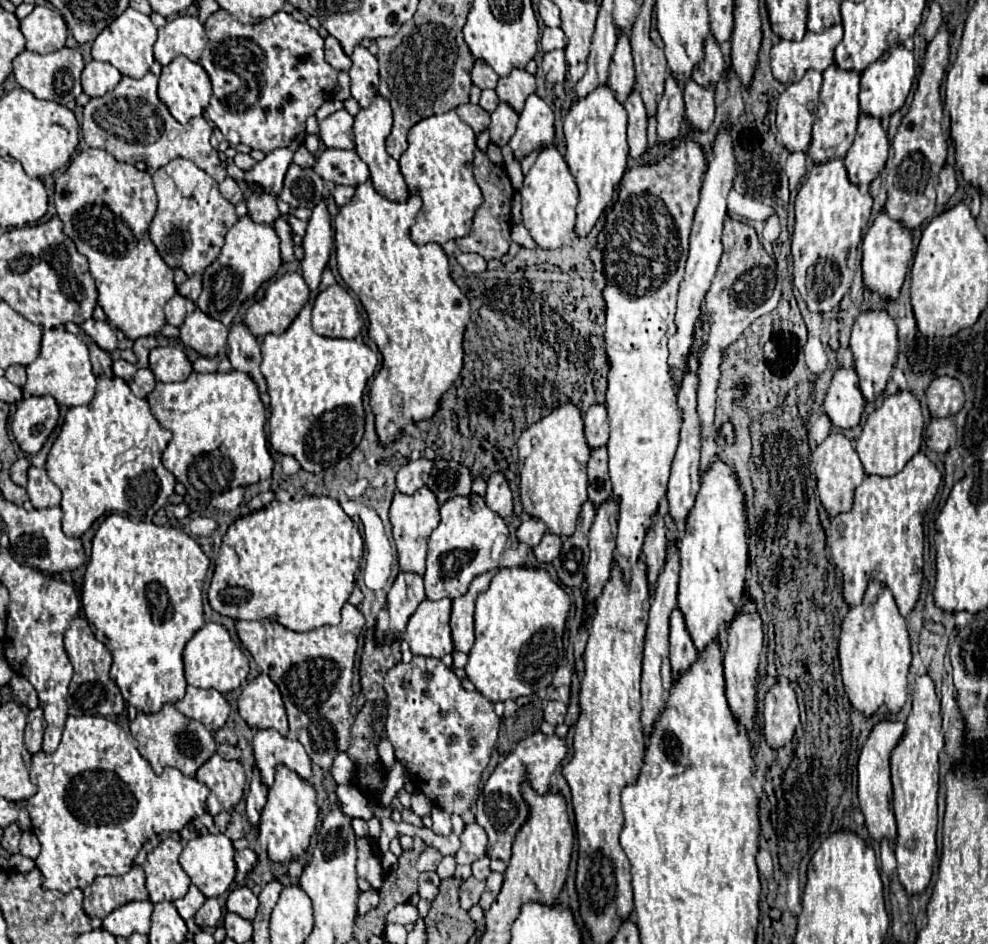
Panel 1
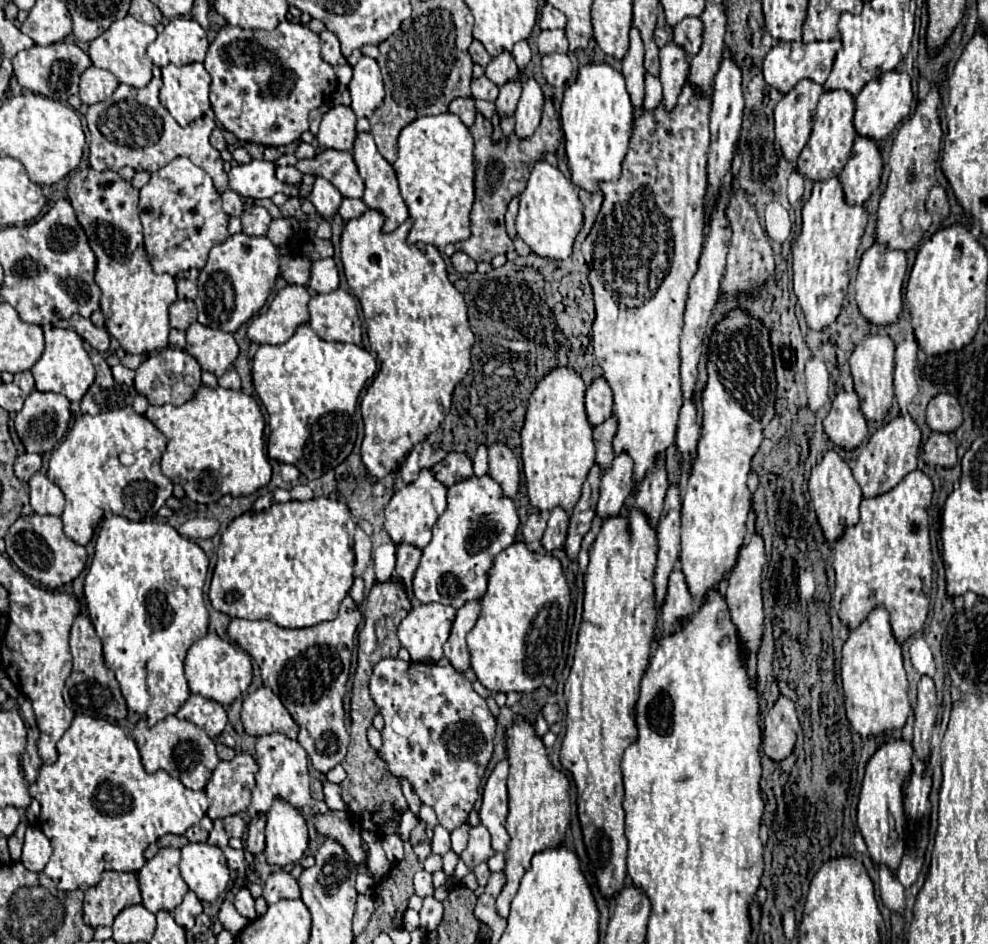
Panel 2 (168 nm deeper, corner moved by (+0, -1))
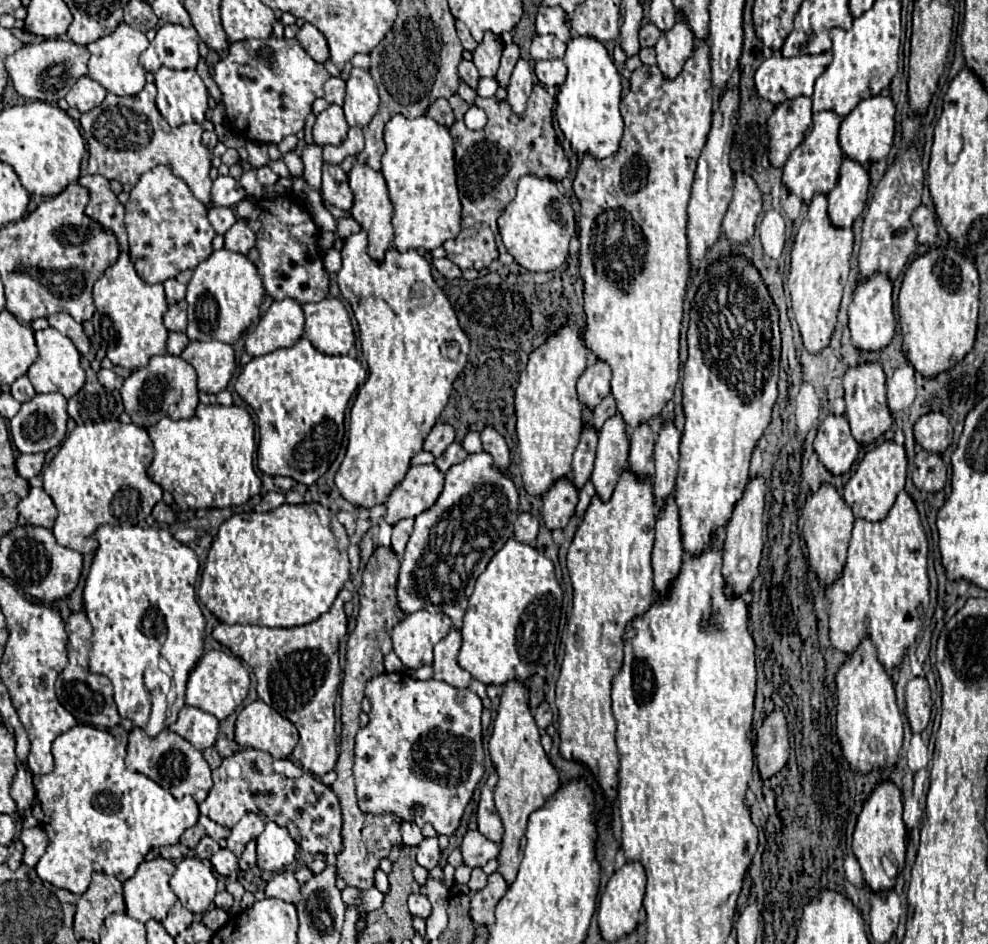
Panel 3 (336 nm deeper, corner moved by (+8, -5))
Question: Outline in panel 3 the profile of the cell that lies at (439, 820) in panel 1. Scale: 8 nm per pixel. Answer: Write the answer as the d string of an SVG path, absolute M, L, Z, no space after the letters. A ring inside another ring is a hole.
M424 838L418 846L416 852L416 862L424 866L426 870L432 870L440 860L440 850L438 850L438 838Z

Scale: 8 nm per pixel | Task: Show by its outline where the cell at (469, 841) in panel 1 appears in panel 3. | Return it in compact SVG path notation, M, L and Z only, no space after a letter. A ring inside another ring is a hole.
M468 830L460 850L462 850L464 864L470 868L476 868L476 866L484 866L488 860L496 858L500 852L500 846L490 842L488 838L484 838L478 830Z

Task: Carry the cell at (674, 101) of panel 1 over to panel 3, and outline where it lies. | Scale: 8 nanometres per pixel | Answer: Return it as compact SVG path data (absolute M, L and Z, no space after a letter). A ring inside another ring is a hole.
M678 18L678 26L662 34L654 48L656 48L656 60L658 60L660 72L664 74L664 78L674 80L680 74L684 62L692 56L694 36L690 34L690 28L686 26L686 22Z

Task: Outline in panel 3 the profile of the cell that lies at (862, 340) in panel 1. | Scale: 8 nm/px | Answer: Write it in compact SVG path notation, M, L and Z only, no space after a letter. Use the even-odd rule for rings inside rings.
M872 360L864 364L850 366L844 374L844 400L846 400L846 418L850 422L852 436L862 442L870 444L876 438L880 438L890 426L892 426L892 416L886 404L886 376L882 370L882 364Z

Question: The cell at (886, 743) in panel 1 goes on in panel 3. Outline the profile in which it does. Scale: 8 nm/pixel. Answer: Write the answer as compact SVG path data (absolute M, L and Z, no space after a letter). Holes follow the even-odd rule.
M886 780L886 782L878 782L874 786L874 790L870 792L870 796L866 798L860 814L858 814L858 822L854 828L854 836L852 836L852 850L854 856L858 858L860 866L862 866L862 874L866 884L872 890L890 890L894 886L894 880L884 872L882 864L880 864L880 856L882 854L892 854L894 860L898 862L898 868L904 868L904 856L906 856L906 824L904 824L904 800L902 800L902 790Z

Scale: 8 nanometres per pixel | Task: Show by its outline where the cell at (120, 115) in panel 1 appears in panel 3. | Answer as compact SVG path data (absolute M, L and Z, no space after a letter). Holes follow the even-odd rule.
M148 80L140 94L108 94L100 106L80 116L80 126L90 152L88 174L100 174L108 180L118 180L122 182L124 192L130 192L144 172L152 170L158 164L168 164L176 174L180 174L180 178L186 180L186 184L202 204L212 206L212 180L208 176L212 166L212 152L200 142L200 136L204 132L202 124L184 124L174 132L160 116L154 98L156 86L152 80Z

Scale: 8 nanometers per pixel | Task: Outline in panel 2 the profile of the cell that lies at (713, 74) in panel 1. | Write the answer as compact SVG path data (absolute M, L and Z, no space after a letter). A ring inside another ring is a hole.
M684 18L674 26L672 40L680 44L688 56L694 56L702 44L702 22L698 18Z

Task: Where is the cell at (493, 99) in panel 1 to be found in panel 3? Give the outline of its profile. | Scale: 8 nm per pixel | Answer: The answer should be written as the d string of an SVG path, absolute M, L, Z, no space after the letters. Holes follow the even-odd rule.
M462 60L462 62L460 62L460 66L458 66L458 74L460 74L460 80L462 80L462 82L466 82L472 90L476 90L476 88L478 88L480 74L478 74L478 70L476 70L476 66L474 66L472 62Z

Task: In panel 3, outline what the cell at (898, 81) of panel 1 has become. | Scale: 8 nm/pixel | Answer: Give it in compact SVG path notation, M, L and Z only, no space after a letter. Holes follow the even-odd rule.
M878 94L858 102L858 106L842 118L840 124L840 146L848 158L854 158L860 164L870 164L888 156L892 140L894 140L894 116L896 106L890 96Z

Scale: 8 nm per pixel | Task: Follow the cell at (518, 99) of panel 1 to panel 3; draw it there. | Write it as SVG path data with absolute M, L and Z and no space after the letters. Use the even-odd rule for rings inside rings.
M486 34L482 44L478 44L478 48L472 54L474 56L472 62L476 64L480 76L494 78L494 74L498 70L498 64L500 64L500 58L502 58L502 50L504 50L504 44L502 44L500 36Z

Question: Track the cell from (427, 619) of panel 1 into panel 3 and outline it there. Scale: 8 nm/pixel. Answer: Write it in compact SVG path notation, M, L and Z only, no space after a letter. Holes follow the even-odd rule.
M428 610L408 614L398 622L392 628L392 644L404 668L416 670L424 664L432 664L432 648L448 634L450 628L452 620L446 614Z

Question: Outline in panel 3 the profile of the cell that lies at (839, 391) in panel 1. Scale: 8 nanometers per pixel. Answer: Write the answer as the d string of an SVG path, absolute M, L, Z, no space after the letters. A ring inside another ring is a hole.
M830 414L824 418L814 438L814 450L832 474L844 474L850 470L858 456L860 444L850 434L846 416Z

